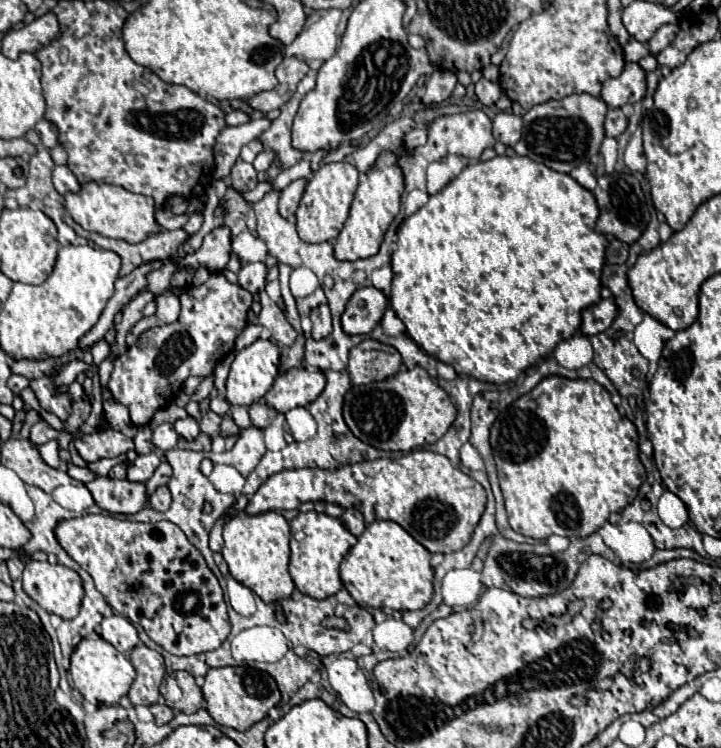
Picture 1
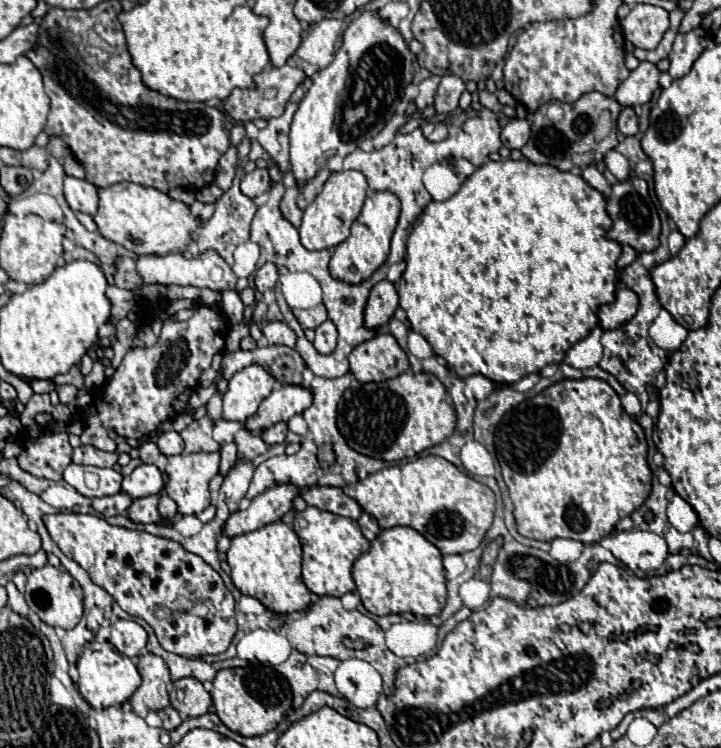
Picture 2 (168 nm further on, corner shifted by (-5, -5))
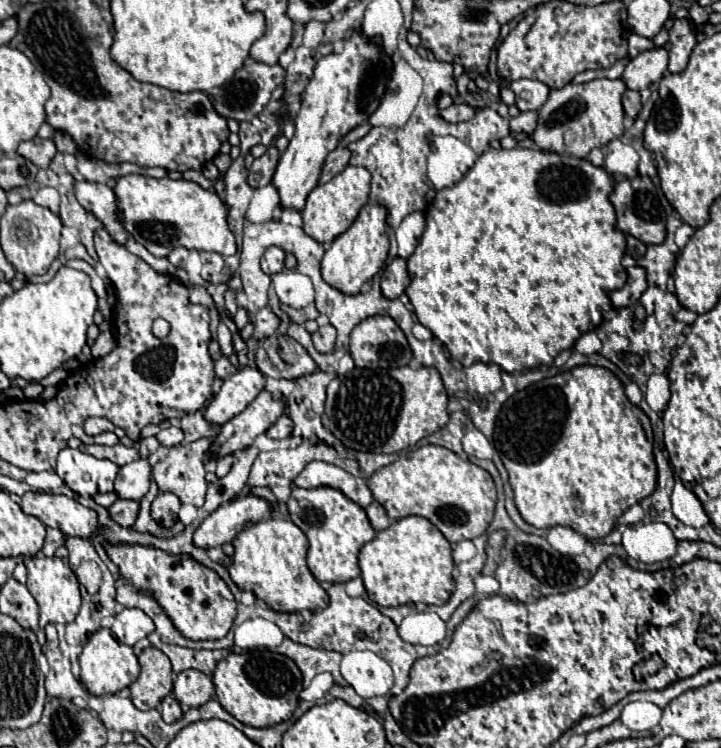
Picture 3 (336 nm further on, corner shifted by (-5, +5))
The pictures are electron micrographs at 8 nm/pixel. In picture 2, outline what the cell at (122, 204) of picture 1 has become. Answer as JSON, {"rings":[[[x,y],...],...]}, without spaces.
{"rings":[[[120,182],[98,190],[98,194],[100,206],[94,220],[100,234],[134,252],[136,256],[182,254],[192,242],[194,228],[202,224],[202,220],[190,212],[188,204],[174,200],[156,188],[146,188],[134,182]]]}

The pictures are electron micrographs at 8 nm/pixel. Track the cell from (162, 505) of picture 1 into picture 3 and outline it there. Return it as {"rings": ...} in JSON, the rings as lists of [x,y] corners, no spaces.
{"rings":[[[160,492],[152,502],[152,518],[162,526],[172,526],[176,522],[178,508],[180,508],[180,500],[174,494]]]}

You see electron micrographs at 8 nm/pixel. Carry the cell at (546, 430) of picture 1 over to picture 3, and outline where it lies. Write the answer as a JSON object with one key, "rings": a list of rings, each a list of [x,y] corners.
{"rings":[[[576,366],[512,394],[498,414],[494,446],[508,470],[516,508],[524,522],[534,528],[568,526],[588,540],[608,536],[620,514],[656,488],[648,424],[648,416],[626,398],[622,382],[600,366]]]}

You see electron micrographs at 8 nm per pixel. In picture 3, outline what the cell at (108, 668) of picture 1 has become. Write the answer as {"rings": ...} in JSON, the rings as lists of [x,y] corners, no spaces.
{"rings":[[[108,628],[94,632],[90,636],[90,640],[84,644],[82,654],[80,654],[80,668],[82,668],[80,680],[86,684],[86,688],[92,696],[116,694],[122,688],[130,686],[140,674],[140,666],[138,666],[138,660],[136,660],[136,654],[132,652],[132,648],[118,642]]]}

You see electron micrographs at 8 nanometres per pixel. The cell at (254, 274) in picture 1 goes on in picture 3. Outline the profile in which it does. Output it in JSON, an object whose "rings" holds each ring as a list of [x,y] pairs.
{"rings":[[[276,246],[268,248],[264,252],[264,256],[262,256],[262,270],[264,270],[264,274],[272,276],[272,274],[280,272],[282,268],[284,268],[284,250],[280,250]]]}

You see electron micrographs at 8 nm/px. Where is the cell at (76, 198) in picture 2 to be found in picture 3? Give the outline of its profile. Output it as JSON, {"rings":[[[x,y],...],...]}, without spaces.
{"rings":[[[74,180],[74,194],[76,194],[76,200],[82,204],[82,208],[94,214],[118,244],[126,242],[128,236],[118,220],[116,196],[106,184]]]}

